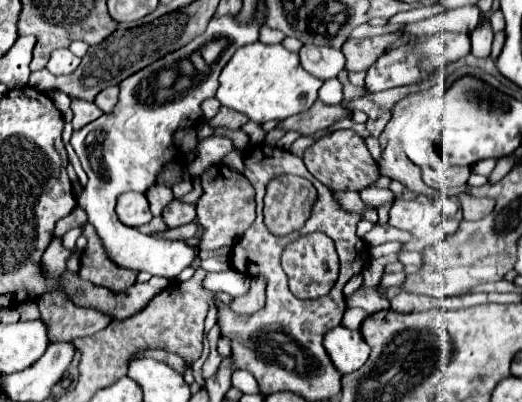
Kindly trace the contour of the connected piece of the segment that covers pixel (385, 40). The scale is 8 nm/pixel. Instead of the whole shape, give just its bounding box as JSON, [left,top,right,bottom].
[342,30,404,70]

